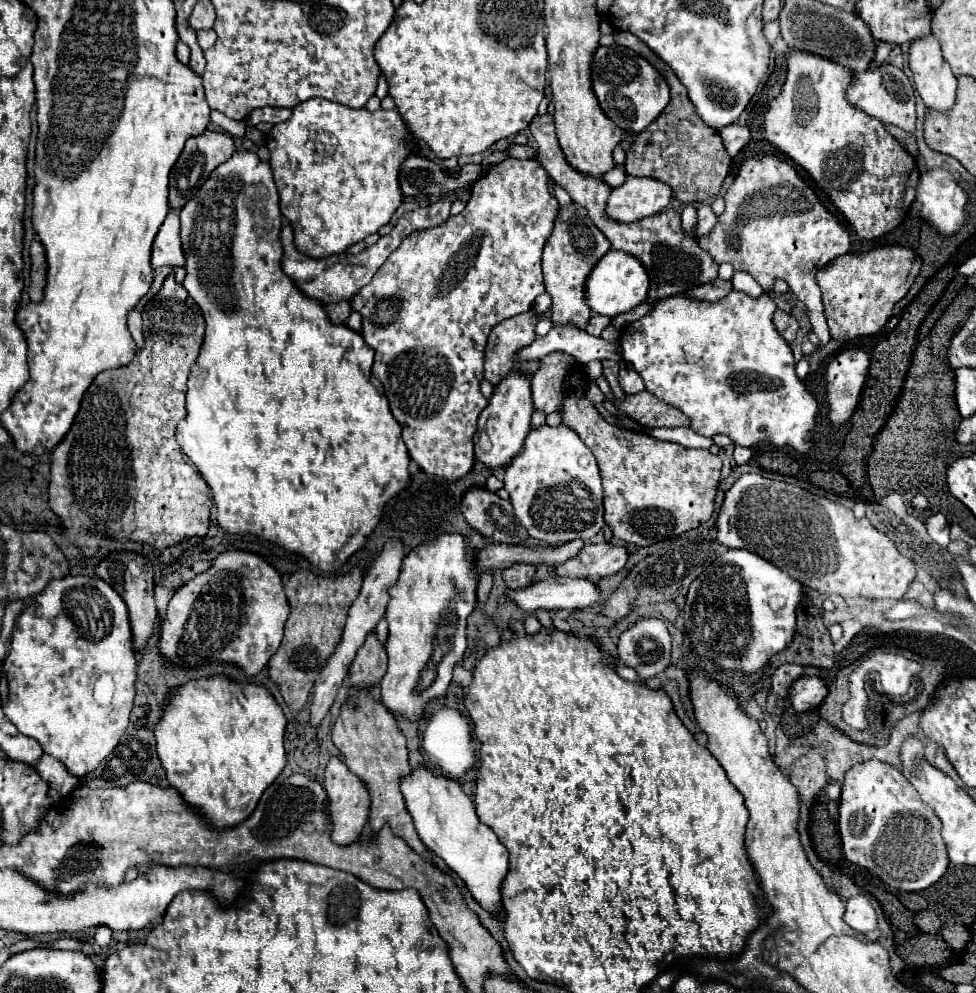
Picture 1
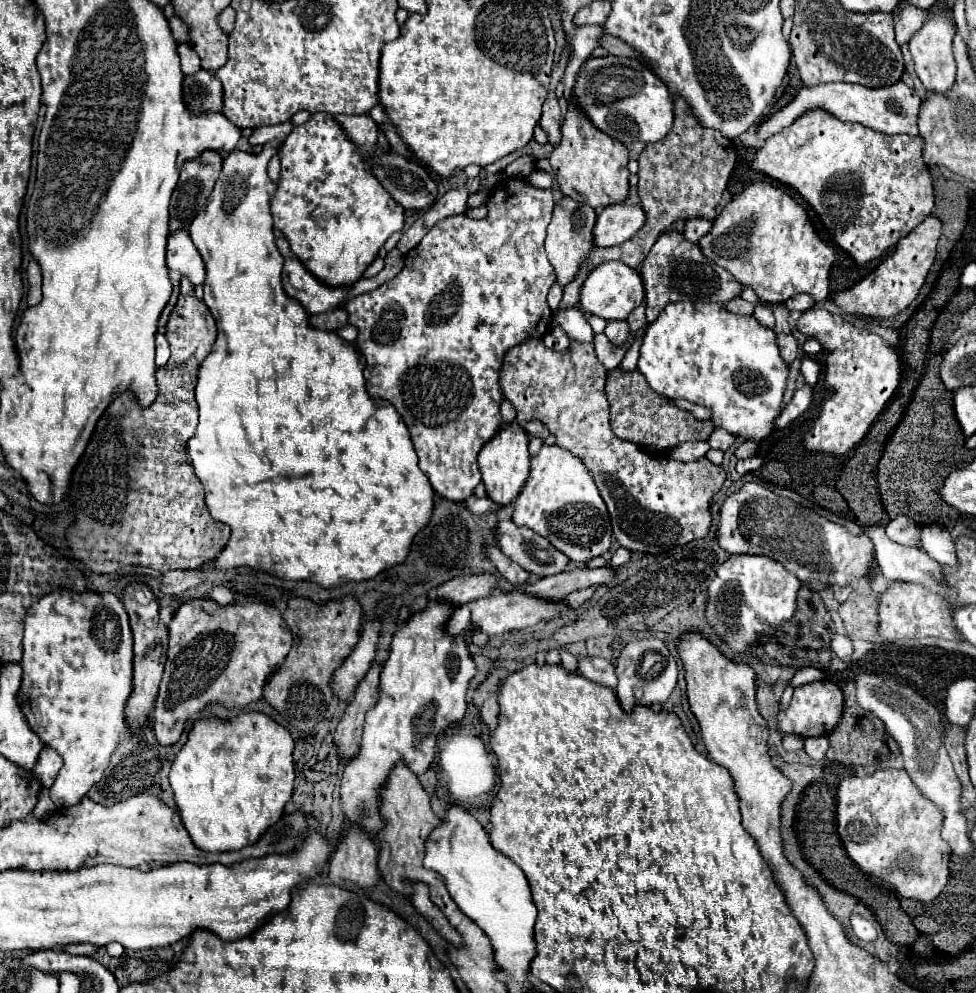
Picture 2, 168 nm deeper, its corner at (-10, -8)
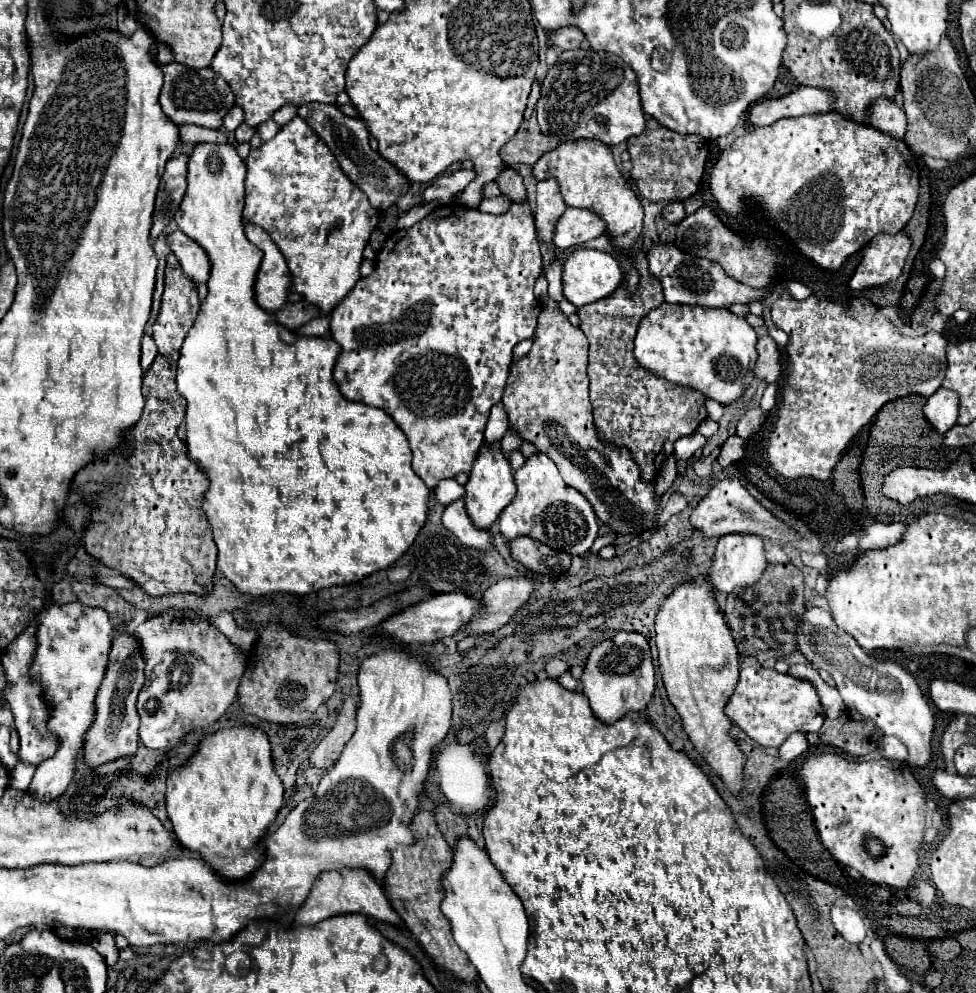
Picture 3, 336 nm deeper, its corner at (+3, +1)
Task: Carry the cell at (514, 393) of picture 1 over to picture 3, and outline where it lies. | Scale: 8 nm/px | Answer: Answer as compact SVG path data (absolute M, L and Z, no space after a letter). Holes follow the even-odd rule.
M484 444L472 464L470 470L470 480L466 484L466 510L468 516L472 518L472 522L478 528L490 528L494 524L494 520L498 518L498 514L512 502L516 494L516 484L514 484L514 472L510 468L510 462L506 458L506 454L502 452L500 444Z

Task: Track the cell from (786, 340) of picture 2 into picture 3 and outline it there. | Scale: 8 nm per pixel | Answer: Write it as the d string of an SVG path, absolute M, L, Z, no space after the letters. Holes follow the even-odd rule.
M762 336L758 338L758 364L756 364L756 378L762 378L766 382L780 380L782 376L782 364L780 364L780 350L778 344L774 342L772 336Z

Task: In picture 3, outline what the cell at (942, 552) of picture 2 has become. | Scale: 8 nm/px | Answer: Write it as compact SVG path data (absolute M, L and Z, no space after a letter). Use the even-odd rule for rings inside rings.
M906 522L896 524L872 524L866 528L860 548L864 550L876 550L876 548L890 548L892 544L898 544L904 538L904 532L908 530Z

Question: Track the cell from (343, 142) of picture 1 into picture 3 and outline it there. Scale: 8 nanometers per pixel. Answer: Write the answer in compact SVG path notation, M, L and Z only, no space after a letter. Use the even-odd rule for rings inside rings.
M298 116L284 124L272 140L262 142L260 148L252 150L246 166L244 220L262 226L276 242L292 272L292 292L302 294L308 302L320 306L322 312L328 314L360 278L358 268L362 250L378 226L378 212L368 202L368 196L364 196L356 184L348 182L348 176L344 176L340 164L336 164L328 144L324 144L324 140L320 140Z

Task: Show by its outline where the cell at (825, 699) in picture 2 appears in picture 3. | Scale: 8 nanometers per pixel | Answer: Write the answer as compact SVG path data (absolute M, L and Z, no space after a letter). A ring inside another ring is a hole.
M742 658L740 682L726 706L726 714L754 742L774 748L778 748L792 732L816 732L826 720L816 688L808 680L780 674L774 668L762 668L756 658Z

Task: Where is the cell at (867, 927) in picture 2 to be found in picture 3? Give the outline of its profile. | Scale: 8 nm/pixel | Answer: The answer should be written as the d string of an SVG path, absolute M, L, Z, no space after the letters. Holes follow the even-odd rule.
M834 906L832 912L832 922L836 926L836 930L848 940L848 942L854 942L854 944L860 944L866 936L866 928L864 928L864 922L860 918L860 914L852 908L844 908L844 906Z

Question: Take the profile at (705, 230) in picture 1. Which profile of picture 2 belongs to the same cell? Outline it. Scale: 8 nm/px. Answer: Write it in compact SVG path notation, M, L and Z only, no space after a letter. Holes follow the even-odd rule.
M689 219L689 221L685 221L683 235L689 241L697 243L705 233L709 233L709 227L711 227L711 221L707 221L707 219Z

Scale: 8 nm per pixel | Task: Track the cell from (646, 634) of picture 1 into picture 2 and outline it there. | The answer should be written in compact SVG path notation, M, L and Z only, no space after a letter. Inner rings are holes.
M657 637L649 639L635 639L633 643L625 645L623 651L617 657L615 665L617 675L617 687L615 695L623 707L625 713L631 713L635 705L653 705L653 703L665 703L671 695L671 691L677 685L677 665L673 655L667 651L665 643Z

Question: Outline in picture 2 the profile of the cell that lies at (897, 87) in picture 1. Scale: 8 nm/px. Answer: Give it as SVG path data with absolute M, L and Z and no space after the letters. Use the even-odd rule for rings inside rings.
M899 81L893 87L879 87L879 89L867 89L863 85L851 85L851 83L823 83L813 87L803 87L799 95L781 111L773 113L767 121L763 121L757 129L757 135L761 139L769 139L781 129L789 127L795 119L805 115L813 109L823 109L837 117L839 121L855 121L869 129L881 131L885 135L917 135L917 113L919 113L921 99L913 89L909 89L903 81Z

